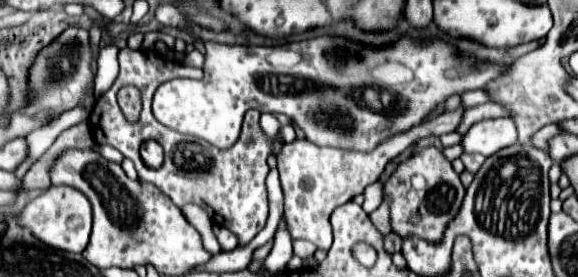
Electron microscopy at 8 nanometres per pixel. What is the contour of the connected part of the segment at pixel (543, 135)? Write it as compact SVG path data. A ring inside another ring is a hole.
M549 124L549 126L543 126L541 130L537 130L535 134L533 134L533 138L531 138L531 144L535 146L535 148L541 148L541 150L545 150L545 142L553 136L553 134L560 134L562 130L557 130L557 126L555 124Z

